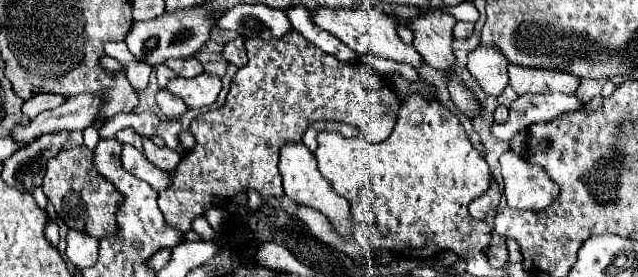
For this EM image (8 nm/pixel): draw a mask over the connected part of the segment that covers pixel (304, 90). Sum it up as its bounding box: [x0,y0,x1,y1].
[159,32,401,232]

